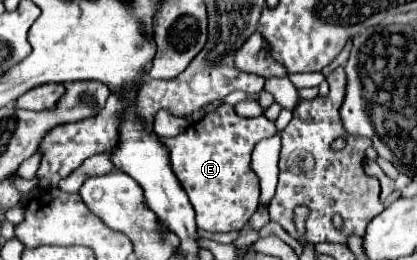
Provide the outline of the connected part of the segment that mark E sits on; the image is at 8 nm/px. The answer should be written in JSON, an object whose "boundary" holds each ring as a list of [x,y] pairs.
{"boundary":[[[221,104],[215,112],[191,124],[185,132],[173,138],[159,138],[159,142],[169,148],[171,168],[197,212],[197,226],[201,230],[241,230],[249,220],[249,210],[257,210],[259,178],[251,170],[251,152],[259,140],[273,134],[275,124],[265,116],[241,118],[235,114],[233,106]]]}

